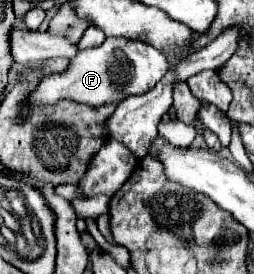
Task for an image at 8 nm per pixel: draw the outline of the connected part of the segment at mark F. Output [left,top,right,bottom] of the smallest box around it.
[30,38,170,106]

